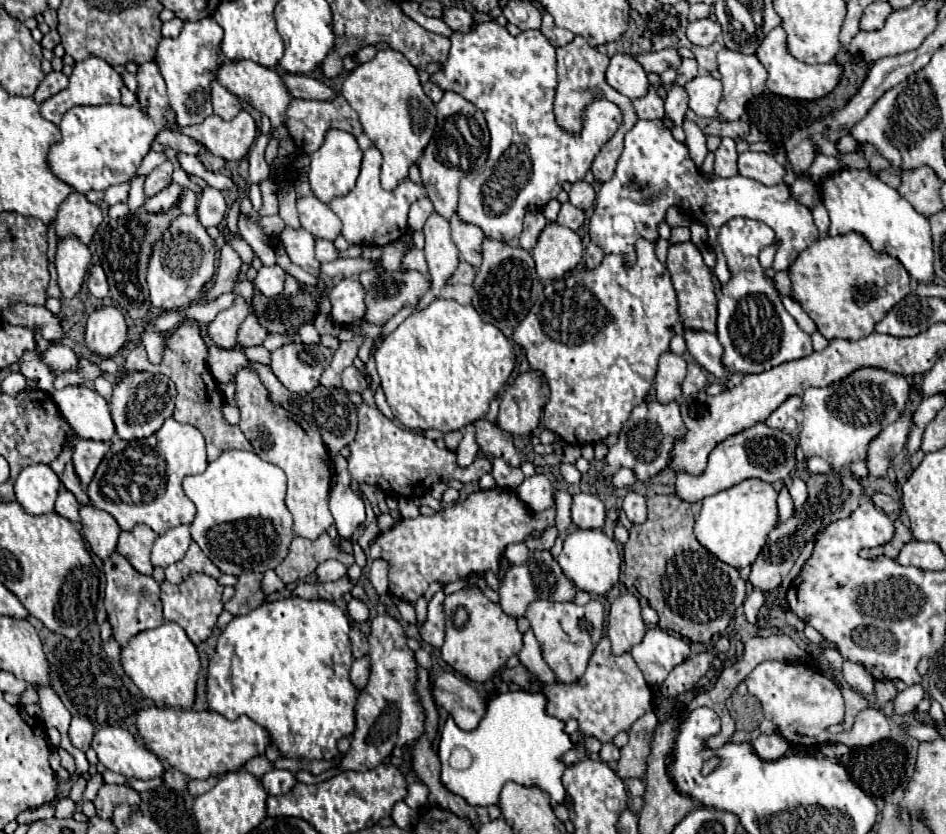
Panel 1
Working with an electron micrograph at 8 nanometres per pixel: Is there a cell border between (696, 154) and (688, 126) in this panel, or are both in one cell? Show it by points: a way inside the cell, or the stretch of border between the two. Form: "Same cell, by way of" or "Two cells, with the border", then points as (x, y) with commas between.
Same cell, by way of (693, 140)

